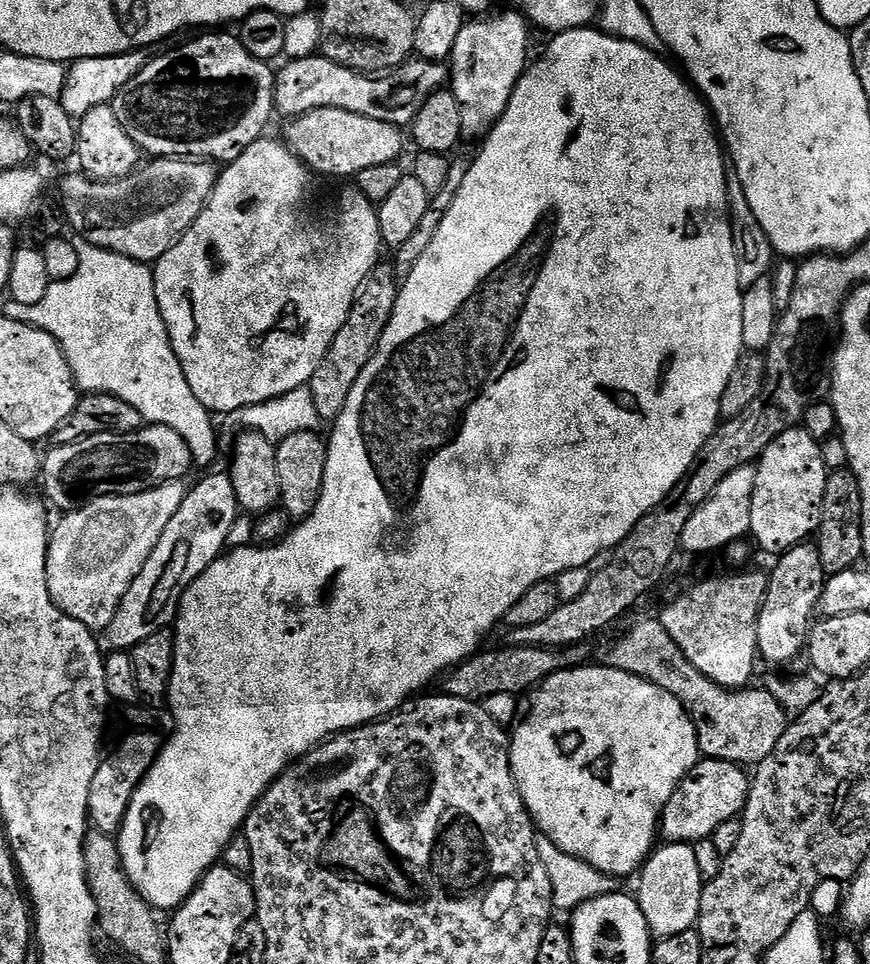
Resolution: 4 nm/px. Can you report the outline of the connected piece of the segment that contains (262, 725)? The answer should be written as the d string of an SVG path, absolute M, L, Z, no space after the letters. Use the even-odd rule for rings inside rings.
M596 26L561 32L553 35L551 40L552 45L545 50L544 57L537 64L535 61L518 82L518 86L510 98L510 106L506 106L502 118L492 127L491 132L483 141L484 149L477 154L476 161L473 159L469 163L468 173L462 182L462 190L458 190L458 198L454 198L454 206L450 206L450 210L444 212L442 226L438 226L438 234L434 234L426 254L422 254L422 258L418 258L415 266L403 277L400 293L394 302L394 314L390 314L390 322L386 326L370 362L366 362L366 370L362 370L362 374L358 374L358 382L354 382L354 390L350 390L350 398L346 398L346 406L342 410L342 414L331 425L332 437L329 435L326 440L328 457L326 458L322 498L318 500L315 510L305 520L299 521L283 540L277 540L276 543L267 546L249 546L225 551L227 535L230 533L236 517L242 512L240 503L236 501L232 477L224 474L224 476L208 476L205 480L198 481L193 488L189 487L185 491L182 506L178 506L178 514L174 514L174 518L170 518L170 526L166 526L166 530L162 530L162 538L158 538L158 546L154 546L154 554L150 554L146 566L142 566L142 574L138 574L138 578L134 578L134 582L130 586L126 598L122 598L110 626L102 629L102 644L105 649L131 650L138 642L142 642L142 638L150 638L150 634L158 634L158 630L169 627L173 623L171 620L176 616L176 624L174 623L176 653L172 663L172 677L168 683L166 701L167 707L172 707L172 716L176 719L176 733L169 740L163 741L158 758L146 774L144 781L138 786L138 790L126 810L124 825L120 827L118 833L122 866L126 870L130 882L136 887L138 894L142 894L142 898L146 898L146 902L157 910L163 910L163 908L175 910L184 903L184 899L194 891L200 879L208 873L209 868L223 857L225 848L232 838L241 831L244 820L248 817L253 806L260 801L261 794L287 770L289 764L296 763L301 756L313 752L319 744L324 743L325 740L331 740L339 732L348 732L351 728L360 728L364 724L374 724L377 720L382 720L393 712L401 711L413 697L425 691L424 683L431 676L438 675L437 677L439 677L441 674L447 673L453 666L460 664L463 660L469 660L471 656L481 651L483 644L480 643L483 642L484 635L499 620L501 623L507 617L509 610L520 601L522 594L526 594L526 590L530 590L536 583L542 583L544 580L555 581L556 577L566 570L587 568L618 547L630 534L630 530L634 530L634 526L638 526L638 522L642 522L644 516L650 515L664 501L666 494L670 494L670 490L674 490L674 486L678 486L678 482L682 482L682 478L692 469L692 464L698 458L698 454L704 449L708 439L716 433L717 427L721 423L722 393L726 390L726 382L730 382L730 374L734 374L734 366L738 366L740 357L746 352L742 342L742 298L745 289L741 288L738 282L738 258L734 250L732 217L728 206L730 172L726 167L726 152L722 147L717 125L710 115L710 109L704 103L700 93L682 75L681 69L679 67L671 68L663 60L665 57L661 53L652 52L649 48L643 48L640 44L629 40L619 40L617 36L609 36L607 32Z

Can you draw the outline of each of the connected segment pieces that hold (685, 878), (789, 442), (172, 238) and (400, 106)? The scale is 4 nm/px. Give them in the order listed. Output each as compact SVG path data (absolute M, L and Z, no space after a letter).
M668 842L663 846L657 847L644 861L644 867L638 876L638 899L648 923L648 931L653 937L665 940L674 934L693 931L697 927L700 918L700 895L705 881L698 874L698 862L694 858L692 844Z
M797 426L778 434L770 446L760 455L756 470L756 489L750 506L750 536L764 552L783 554L794 546L811 541L820 531L822 506L826 498L826 482L830 471L823 462L821 441L816 440L803 426Z
M156 158L151 162L145 163L143 166L137 167L136 171L128 176L123 176L121 180L93 180L83 174L77 176L68 176L64 180L64 185L61 186L60 192L64 195L64 204L62 210L66 215L66 220L69 225L72 224L80 231L79 235L90 241L94 246L99 248L108 248L111 252L122 254L131 260L137 260L139 264L149 266L155 265L156 261L161 260L170 251L170 249L178 243L184 236L184 231L193 224L198 218L198 214L202 214L202 210L207 206L209 198L212 196L212 191L216 189L218 179L218 168L215 163L199 158Z
M323 54L288 60L285 65L284 69L276 72L274 92L275 111L279 115L281 112L284 118L305 116L323 108L337 108L350 110L350 114L362 114L366 118L378 118L378 122L408 126L424 103L450 80L447 63L419 58L409 58L396 68L379 74L347 68Z

